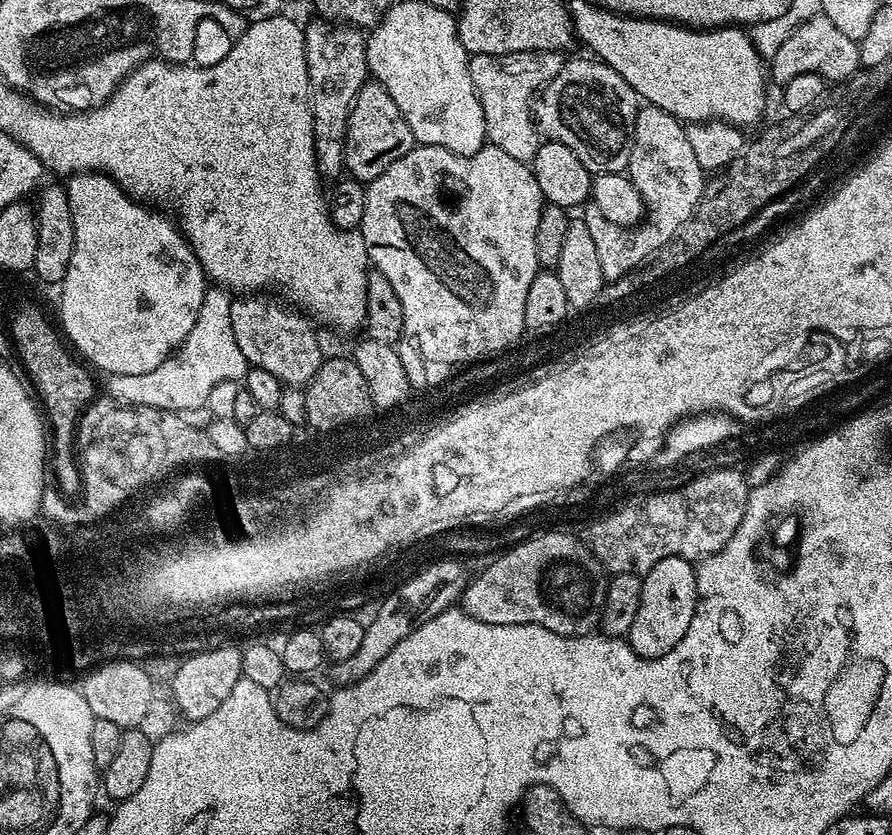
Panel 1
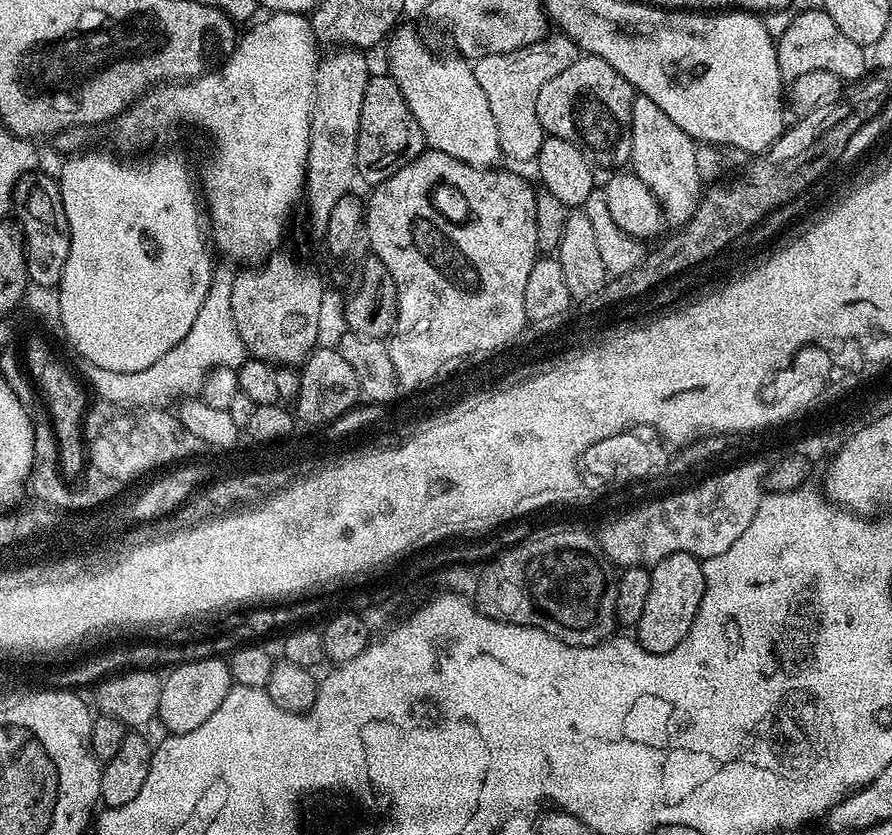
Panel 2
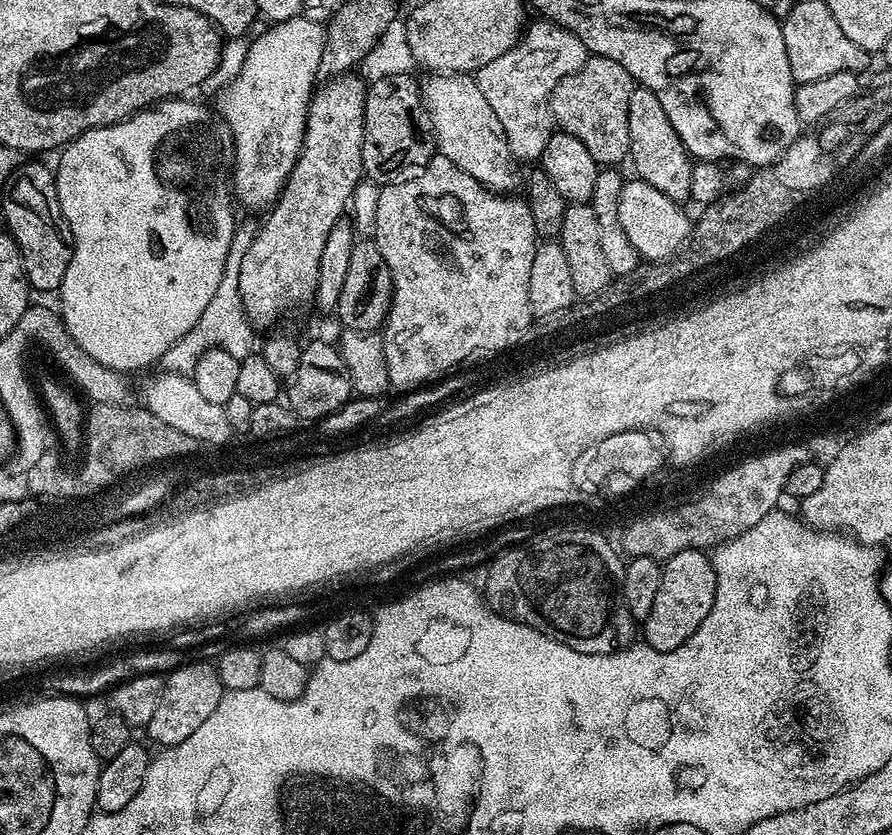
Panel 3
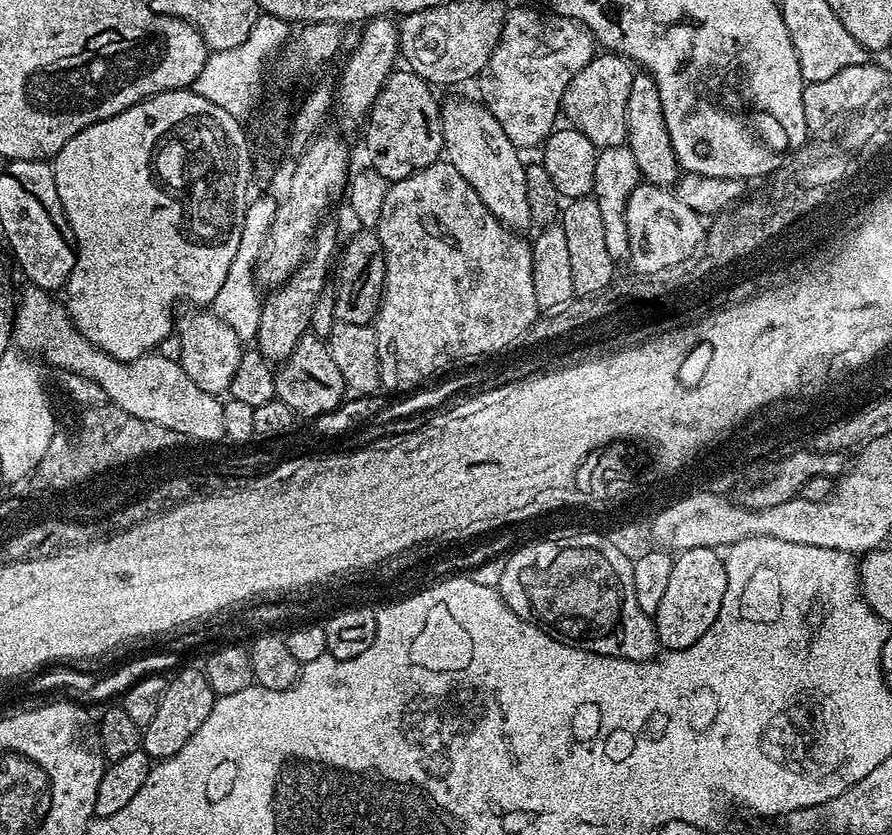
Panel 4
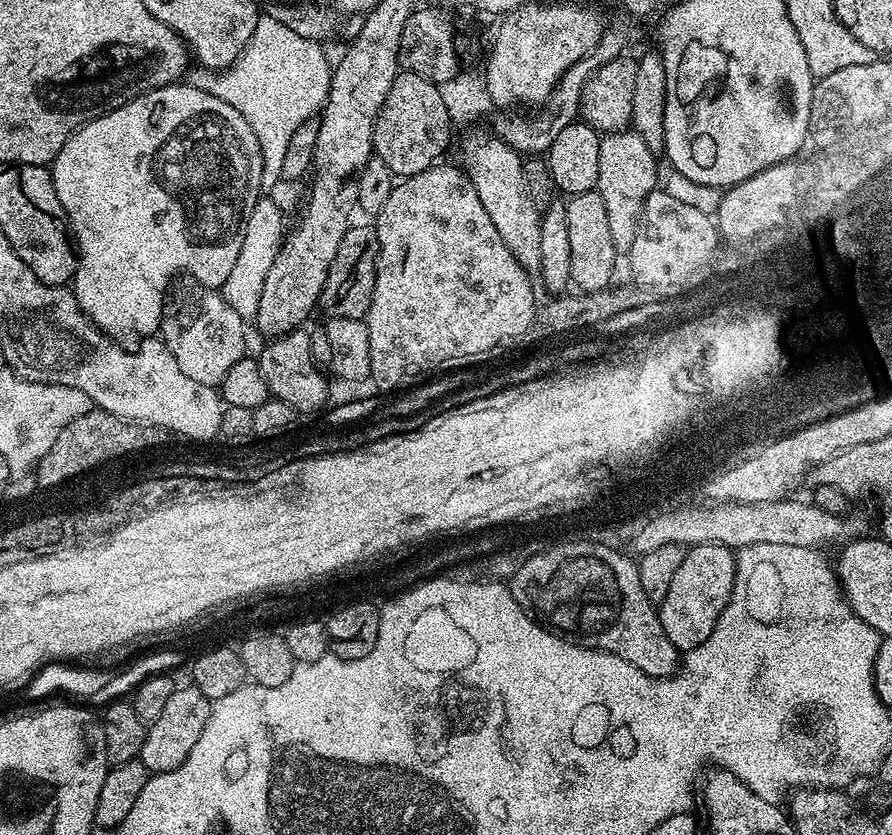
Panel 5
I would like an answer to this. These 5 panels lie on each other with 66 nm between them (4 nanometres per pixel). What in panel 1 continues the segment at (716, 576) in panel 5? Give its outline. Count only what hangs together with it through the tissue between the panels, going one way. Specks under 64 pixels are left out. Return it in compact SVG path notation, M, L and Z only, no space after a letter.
M662 558L662 562L654 562L650 571L642 576L642 598L638 598L638 612L634 614L634 626L630 626L626 637L628 644L647 660L658 658L678 642L682 642L682 634L690 627L690 618L694 618L696 609L696 569L693 561L686 558Z

